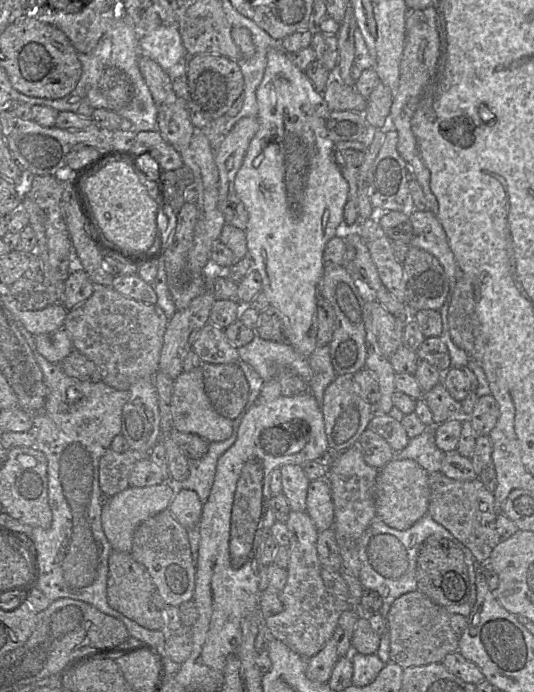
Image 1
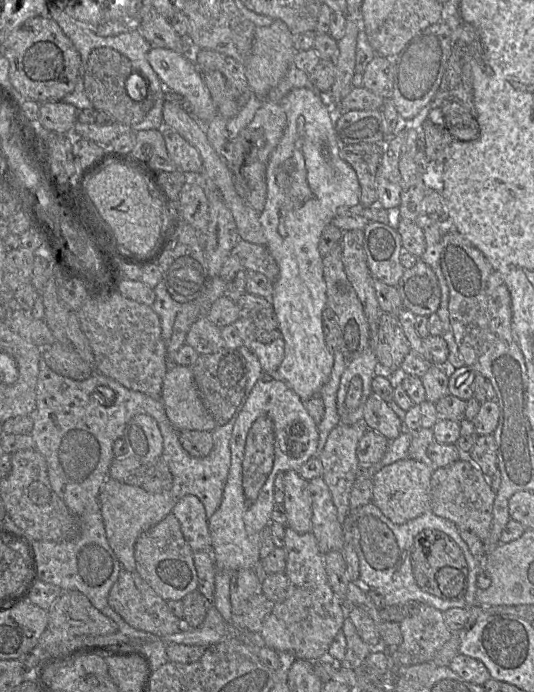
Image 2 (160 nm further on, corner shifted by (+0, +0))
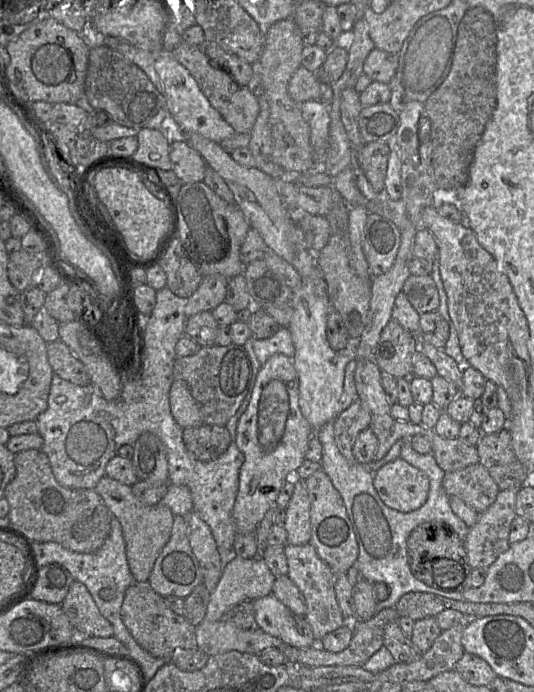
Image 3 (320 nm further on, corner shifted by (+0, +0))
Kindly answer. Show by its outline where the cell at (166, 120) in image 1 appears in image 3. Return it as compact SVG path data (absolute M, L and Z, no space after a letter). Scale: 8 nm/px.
M172 140L169 157L173 165L172 170L183 183L203 181L207 165L186 140Z

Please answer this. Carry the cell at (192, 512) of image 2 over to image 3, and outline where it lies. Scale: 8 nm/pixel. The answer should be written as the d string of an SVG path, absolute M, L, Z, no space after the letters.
M192 511L185 517L190 546L202 570L202 583L211 592L223 570L216 542L209 526L197 512Z

